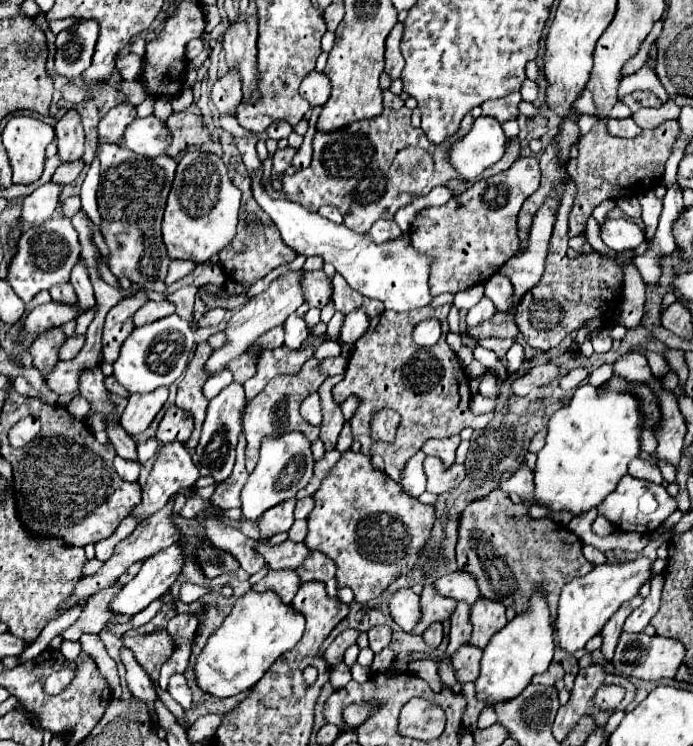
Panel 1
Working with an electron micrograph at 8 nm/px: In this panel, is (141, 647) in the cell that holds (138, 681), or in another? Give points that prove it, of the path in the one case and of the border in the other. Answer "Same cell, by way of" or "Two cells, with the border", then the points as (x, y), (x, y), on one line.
Two cells, with the border (126, 647), (129, 650), (131, 650), (134, 659), (141, 665), (141, 668), (145, 670), (145, 672), (151, 677), (151, 680), (156, 684)

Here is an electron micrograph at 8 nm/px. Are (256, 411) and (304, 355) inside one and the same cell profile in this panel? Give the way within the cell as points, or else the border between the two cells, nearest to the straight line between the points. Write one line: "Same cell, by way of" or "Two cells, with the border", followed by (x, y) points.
Two cells, with the border (246, 405), (249, 405), (251, 400), (258, 396), (273, 378), (283, 374), (298, 374), (305, 365), (305, 362), (314, 357)

